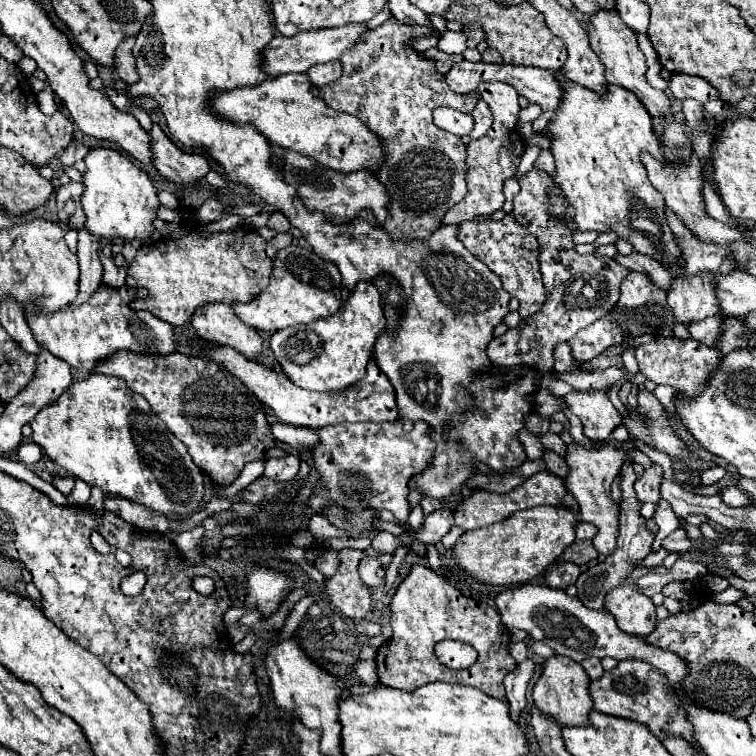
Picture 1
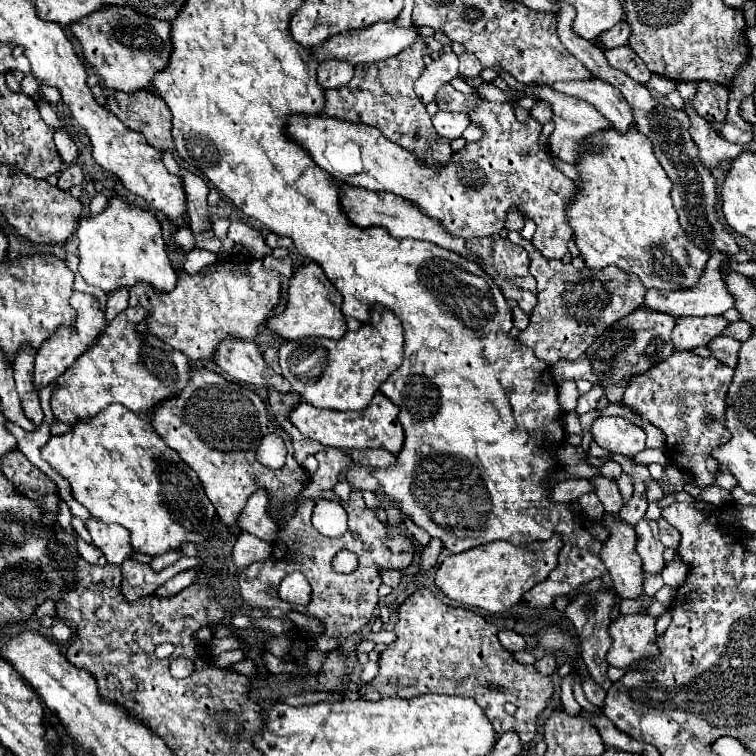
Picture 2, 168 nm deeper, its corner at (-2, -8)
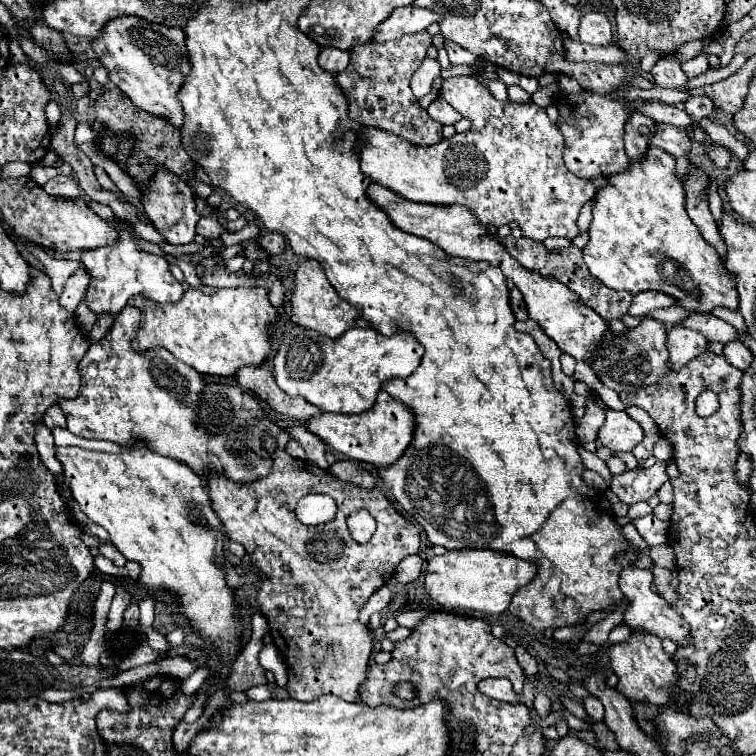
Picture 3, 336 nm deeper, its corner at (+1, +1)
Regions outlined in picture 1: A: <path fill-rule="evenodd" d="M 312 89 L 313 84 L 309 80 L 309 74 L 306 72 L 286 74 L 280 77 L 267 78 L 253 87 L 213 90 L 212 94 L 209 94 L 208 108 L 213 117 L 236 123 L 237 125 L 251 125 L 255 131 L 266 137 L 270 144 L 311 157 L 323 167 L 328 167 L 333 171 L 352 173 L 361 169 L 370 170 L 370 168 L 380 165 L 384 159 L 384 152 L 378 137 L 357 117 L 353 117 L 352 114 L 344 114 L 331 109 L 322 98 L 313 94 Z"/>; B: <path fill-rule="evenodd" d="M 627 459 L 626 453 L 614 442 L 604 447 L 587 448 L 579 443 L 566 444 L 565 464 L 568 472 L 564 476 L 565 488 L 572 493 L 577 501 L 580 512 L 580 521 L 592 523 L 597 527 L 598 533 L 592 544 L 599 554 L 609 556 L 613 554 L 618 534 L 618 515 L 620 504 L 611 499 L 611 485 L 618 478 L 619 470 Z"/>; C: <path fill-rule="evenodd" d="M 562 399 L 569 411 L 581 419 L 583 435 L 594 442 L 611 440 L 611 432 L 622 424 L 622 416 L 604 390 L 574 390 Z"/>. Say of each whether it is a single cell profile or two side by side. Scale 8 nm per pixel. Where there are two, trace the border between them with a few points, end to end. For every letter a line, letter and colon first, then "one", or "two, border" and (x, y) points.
A: one
B: one
C: one

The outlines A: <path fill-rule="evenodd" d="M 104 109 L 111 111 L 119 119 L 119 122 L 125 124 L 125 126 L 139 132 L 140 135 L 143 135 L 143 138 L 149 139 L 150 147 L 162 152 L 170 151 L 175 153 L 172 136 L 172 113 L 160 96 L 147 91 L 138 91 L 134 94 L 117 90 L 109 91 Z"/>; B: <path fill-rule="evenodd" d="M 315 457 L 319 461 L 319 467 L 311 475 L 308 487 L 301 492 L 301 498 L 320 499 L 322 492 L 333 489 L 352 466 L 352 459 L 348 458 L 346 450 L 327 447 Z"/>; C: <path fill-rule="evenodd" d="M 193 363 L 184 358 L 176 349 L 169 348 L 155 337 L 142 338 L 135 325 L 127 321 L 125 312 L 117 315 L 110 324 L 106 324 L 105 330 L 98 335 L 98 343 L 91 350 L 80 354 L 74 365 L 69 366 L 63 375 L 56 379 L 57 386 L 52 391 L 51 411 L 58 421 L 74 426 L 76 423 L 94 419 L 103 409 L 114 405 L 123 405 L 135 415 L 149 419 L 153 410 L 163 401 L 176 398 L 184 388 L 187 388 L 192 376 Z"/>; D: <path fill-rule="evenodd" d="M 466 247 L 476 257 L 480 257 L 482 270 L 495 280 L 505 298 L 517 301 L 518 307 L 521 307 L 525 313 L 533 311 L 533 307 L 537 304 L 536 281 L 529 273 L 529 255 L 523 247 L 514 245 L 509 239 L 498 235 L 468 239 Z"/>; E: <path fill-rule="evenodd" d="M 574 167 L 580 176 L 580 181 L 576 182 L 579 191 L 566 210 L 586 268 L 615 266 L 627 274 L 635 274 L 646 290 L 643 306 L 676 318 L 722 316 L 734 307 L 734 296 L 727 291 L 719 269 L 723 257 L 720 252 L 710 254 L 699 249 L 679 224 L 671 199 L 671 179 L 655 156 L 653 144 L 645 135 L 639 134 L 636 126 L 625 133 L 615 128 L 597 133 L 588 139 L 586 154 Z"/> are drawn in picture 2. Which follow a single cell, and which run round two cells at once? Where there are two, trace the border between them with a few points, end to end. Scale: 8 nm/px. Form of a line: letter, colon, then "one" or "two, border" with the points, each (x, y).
A: one
B: one
C: one
D: one
E: two, border (710, 254), (704, 270), (694, 284), (679, 289), (652, 287), (646, 290)

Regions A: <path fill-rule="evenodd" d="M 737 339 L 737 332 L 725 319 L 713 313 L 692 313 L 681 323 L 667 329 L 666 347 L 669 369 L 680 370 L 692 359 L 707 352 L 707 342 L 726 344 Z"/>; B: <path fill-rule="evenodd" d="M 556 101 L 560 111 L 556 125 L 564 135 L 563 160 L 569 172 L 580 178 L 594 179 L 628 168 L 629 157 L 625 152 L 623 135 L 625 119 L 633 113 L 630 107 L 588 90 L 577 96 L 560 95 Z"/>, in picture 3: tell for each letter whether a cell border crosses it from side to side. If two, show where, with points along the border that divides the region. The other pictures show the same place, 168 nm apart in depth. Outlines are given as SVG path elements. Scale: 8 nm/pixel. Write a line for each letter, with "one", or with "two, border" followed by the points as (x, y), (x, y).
A: two, border (680, 323), (696, 329), (707, 341)
B: one

